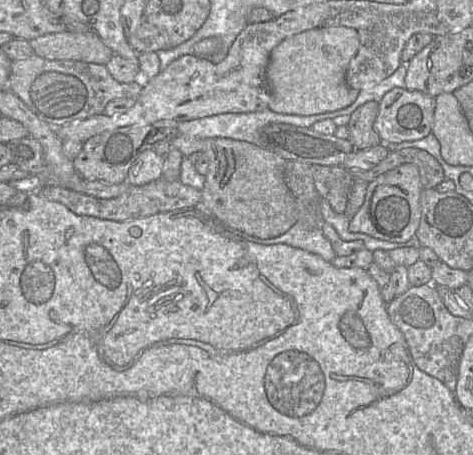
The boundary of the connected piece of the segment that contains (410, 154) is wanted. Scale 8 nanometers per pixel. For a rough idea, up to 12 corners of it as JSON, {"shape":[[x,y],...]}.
{"shape":[[417,148],[390,151],[374,168],[348,170],[370,183],[405,163],[417,166],[423,189],[445,180],[440,163]]}

